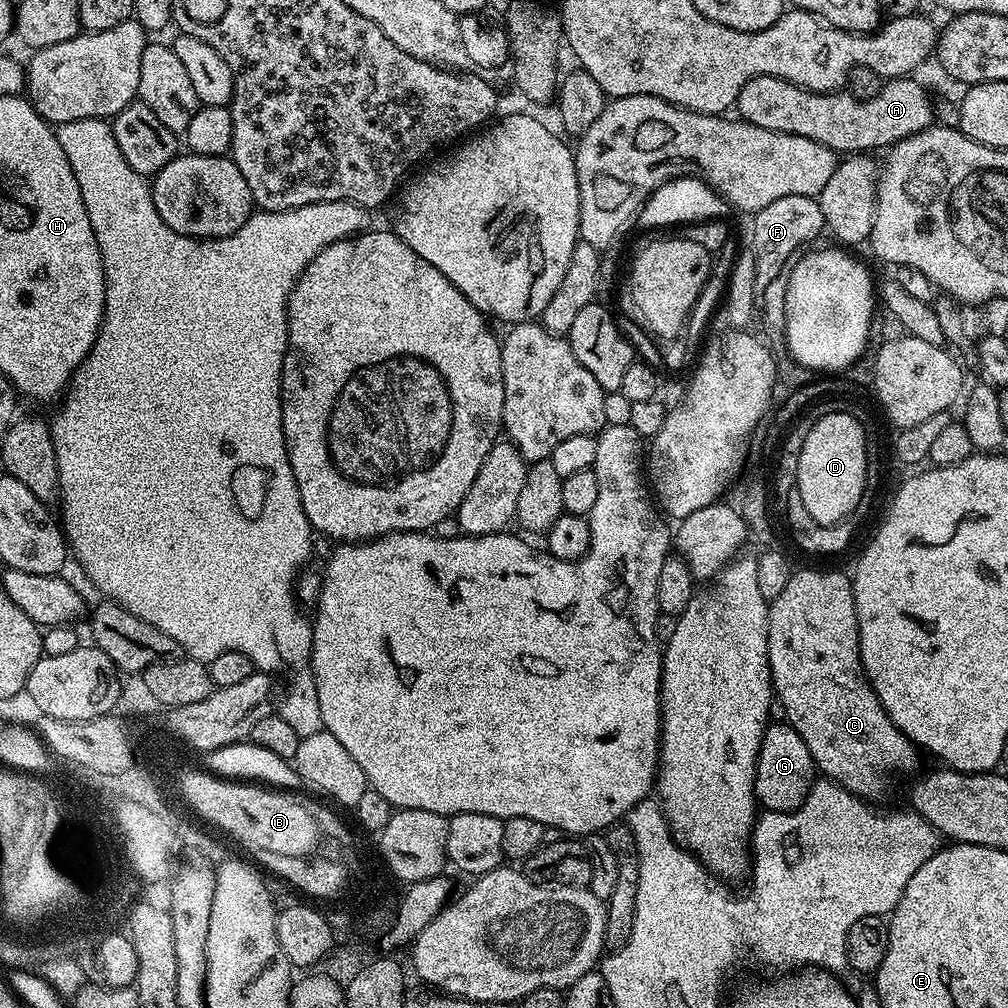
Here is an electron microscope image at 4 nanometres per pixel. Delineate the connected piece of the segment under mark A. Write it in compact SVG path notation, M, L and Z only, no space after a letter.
M759 76L750 78L750 82L746 82L746 86L742 86L734 108L735 111L740 111L737 112L739 119L754 126L762 126L762 130L774 130L810 138L837 154L868 154L873 151L871 148L884 150L897 144L899 140L905 140L922 130L933 127L934 124L932 100L928 97L927 90L916 81L916 78L889 79L887 82L881 83L880 89L873 97L860 99L848 90L811 92L798 87L797 84L786 82L782 78Z

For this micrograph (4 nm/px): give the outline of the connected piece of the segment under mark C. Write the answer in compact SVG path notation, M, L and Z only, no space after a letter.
M816 568L793 571L786 590L768 606L768 665L772 671L775 699L784 707L783 719L806 742L810 758L827 779L869 802L888 788L888 779L899 772L912 772L921 753L912 739L894 726L872 689L860 661L860 631L852 581L840 572L819 572Z

